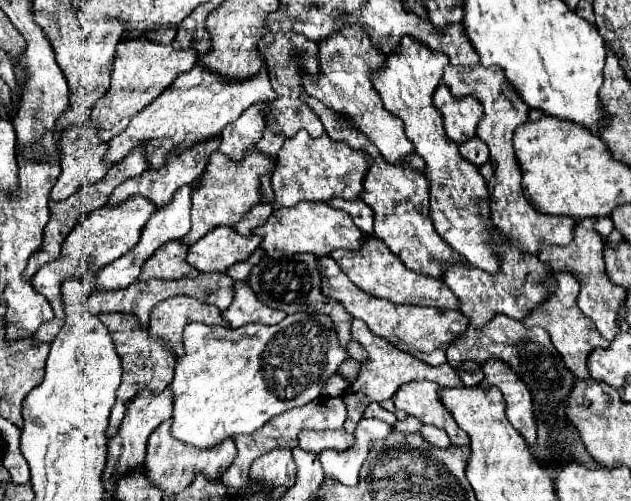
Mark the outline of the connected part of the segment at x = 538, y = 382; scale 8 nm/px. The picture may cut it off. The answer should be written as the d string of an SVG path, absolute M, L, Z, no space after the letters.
M493 316L485 328L477 330L469 324L469 328L449 344L447 352L447 362L457 368L465 360L473 360L477 364L483 364L491 358L507 362L531 388L533 400L535 400L535 416L537 416L537 444L533 448L533 454L539 462L547 464L553 462L555 458L569 458L573 456L575 460L581 460L585 466L597 468L597 464L591 460L587 450L583 448L583 442L579 440L579 432L575 426L563 418L563 402L569 394L569 388L573 388L575 376L565 368L561 358L557 356L557 350L553 348L549 334L535 326L535 328L525 328L517 320L509 320L509 316Z

